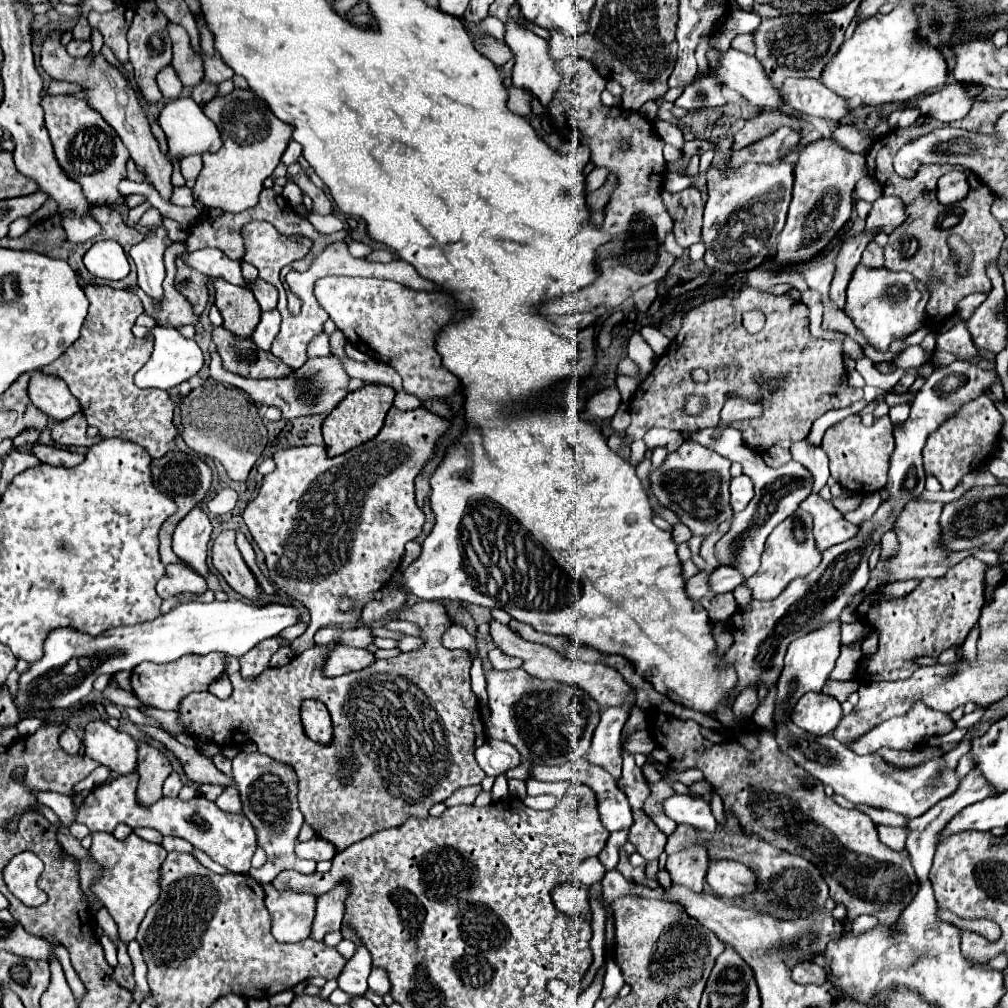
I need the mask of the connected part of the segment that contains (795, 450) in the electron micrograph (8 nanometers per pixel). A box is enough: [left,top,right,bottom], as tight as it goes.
[791,440,829,494]

